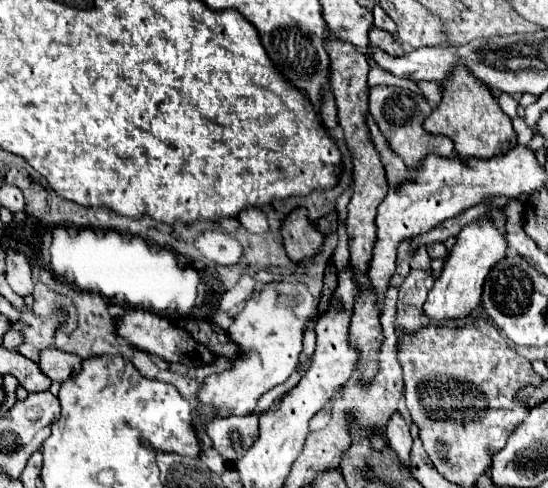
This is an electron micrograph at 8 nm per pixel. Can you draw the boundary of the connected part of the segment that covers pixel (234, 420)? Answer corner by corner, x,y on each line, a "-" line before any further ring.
258,415
216,417
206,425
214,449
230,463
240,461
258,437

